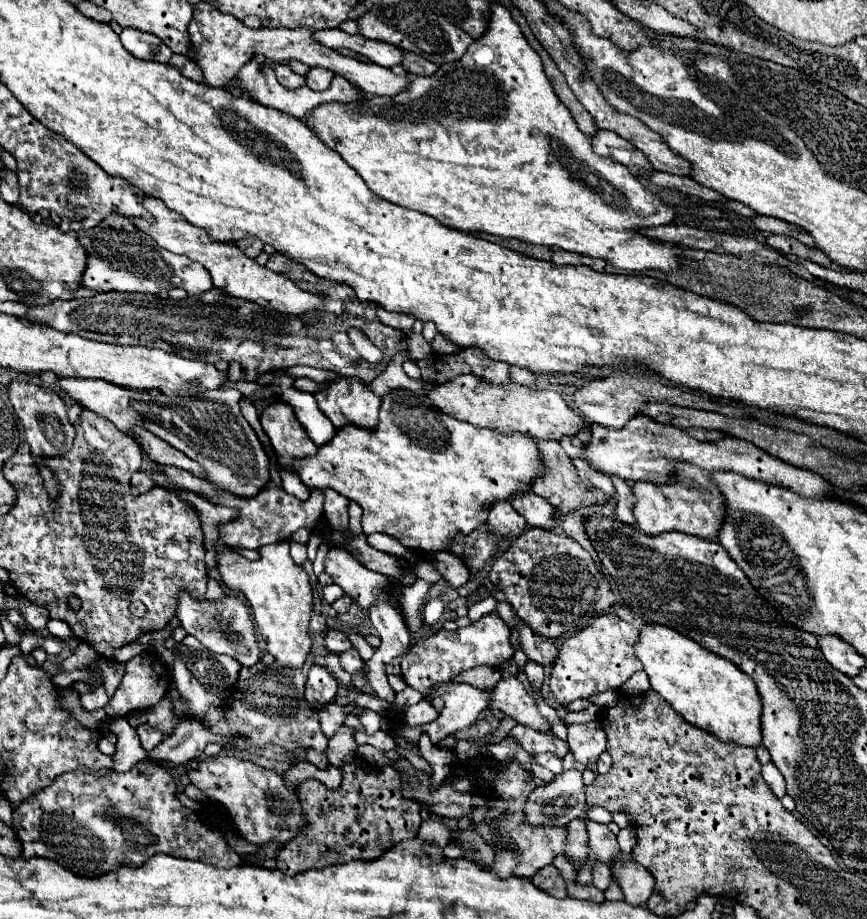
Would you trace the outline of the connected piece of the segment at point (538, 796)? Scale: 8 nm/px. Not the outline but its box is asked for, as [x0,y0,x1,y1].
[524,769,586,825]

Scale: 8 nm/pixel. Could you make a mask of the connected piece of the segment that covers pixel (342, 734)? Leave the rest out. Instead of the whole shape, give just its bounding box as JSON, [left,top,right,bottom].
[326,725,356,767]

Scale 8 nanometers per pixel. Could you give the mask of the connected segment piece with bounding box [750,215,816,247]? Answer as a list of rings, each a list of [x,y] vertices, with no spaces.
[[[762,215],[754,217],[750,223],[752,223],[756,229],[760,229],[760,231],[784,233],[784,235],[788,235],[788,237],[798,239],[800,243],[804,243],[804,245],[808,245],[808,247],[816,247],[816,245],[814,245],[814,239],[812,239],[804,229],[800,229],[800,227],[796,227],[796,225],[792,225],[792,223],[786,223],[786,221],[774,219],[774,217],[762,217]]]

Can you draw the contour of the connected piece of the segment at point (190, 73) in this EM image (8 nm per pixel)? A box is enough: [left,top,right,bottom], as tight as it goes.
[178,59,204,83]

